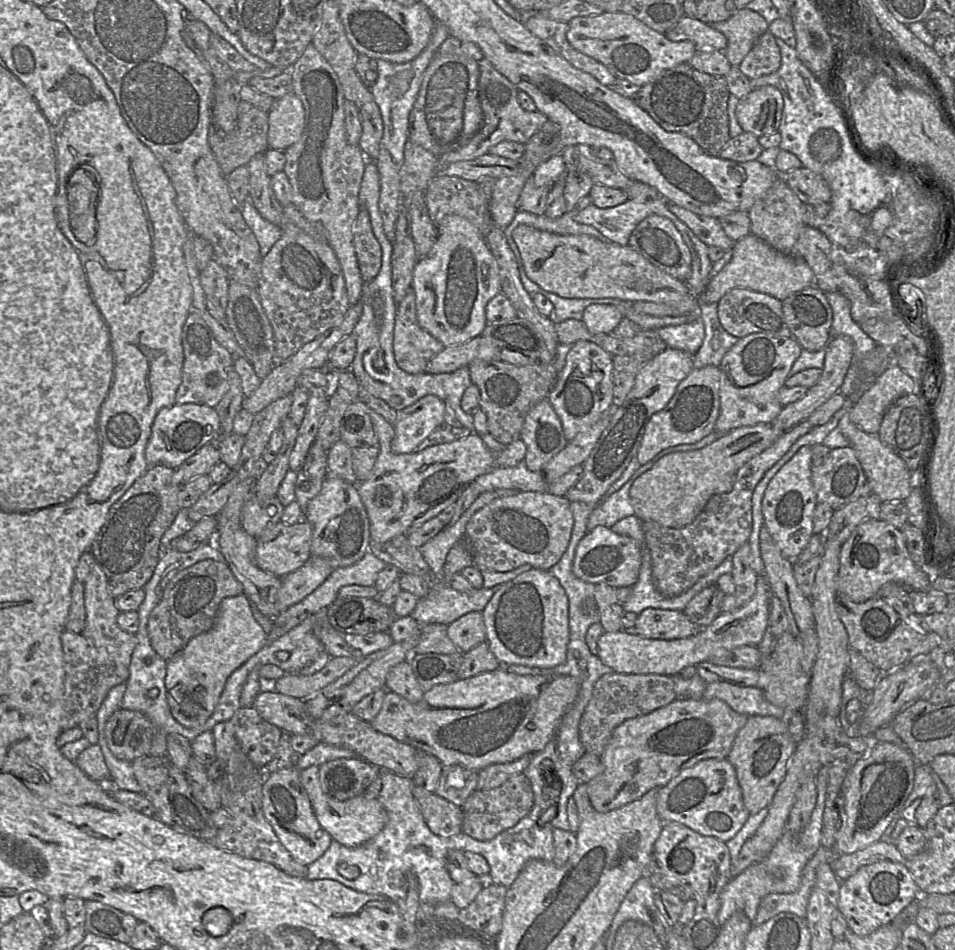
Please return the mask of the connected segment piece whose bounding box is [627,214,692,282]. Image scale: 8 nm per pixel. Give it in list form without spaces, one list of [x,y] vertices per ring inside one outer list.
[[[650,215],[643,219],[631,233],[628,245],[651,264],[680,281],[686,282],[691,275],[691,254],[681,233],[666,217]]]

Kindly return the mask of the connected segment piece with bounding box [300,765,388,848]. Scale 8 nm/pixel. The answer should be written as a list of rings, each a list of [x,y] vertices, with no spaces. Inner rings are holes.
[[[312,765],[300,771],[300,782],[307,792],[314,814],[320,825],[340,844],[355,848],[374,838],[388,822],[388,815],[378,798],[367,798],[365,794],[340,801],[322,790],[319,766]]]

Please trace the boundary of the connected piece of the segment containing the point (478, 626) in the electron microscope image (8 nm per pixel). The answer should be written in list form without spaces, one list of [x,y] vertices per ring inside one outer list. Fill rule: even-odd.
[[[482,611],[470,612],[447,626],[447,635],[463,654],[486,641]]]

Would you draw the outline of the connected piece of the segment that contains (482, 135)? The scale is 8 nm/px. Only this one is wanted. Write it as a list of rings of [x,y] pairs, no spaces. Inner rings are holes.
[[[483,57],[479,61],[479,71],[478,99],[483,113],[483,124],[463,146],[439,156],[438,169],[454,162],[473,160],[488,154],[490,148],[503,141],[525,145],[547,120],[547,117],[539,111],[528,112],[520,106],[517,87],[496,70],[487,58]]]

